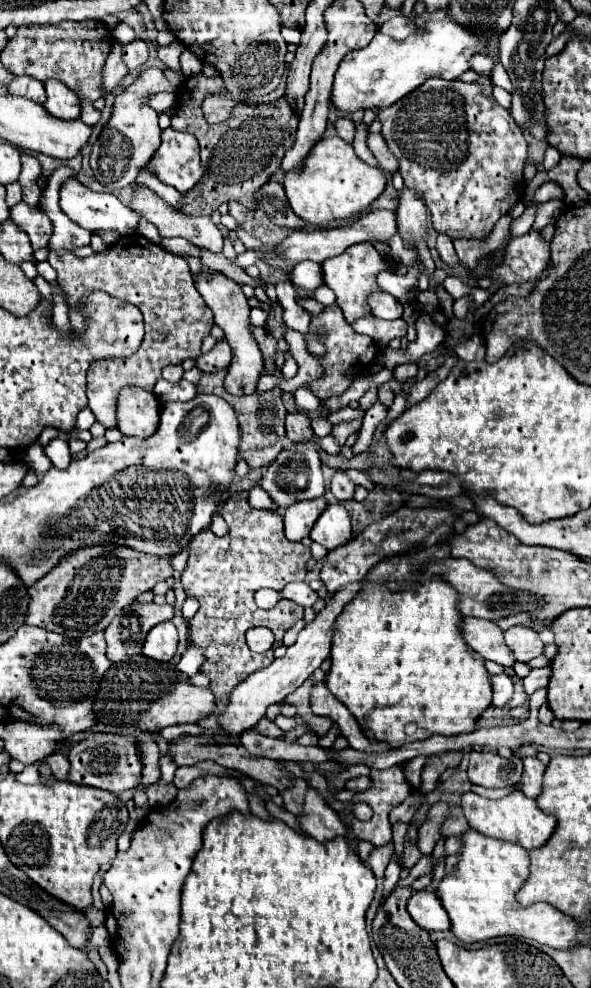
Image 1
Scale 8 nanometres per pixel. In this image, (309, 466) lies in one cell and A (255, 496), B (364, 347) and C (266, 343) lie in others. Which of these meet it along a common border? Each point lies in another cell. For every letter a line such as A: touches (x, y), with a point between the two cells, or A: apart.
A: touches (269, 496)
B: apart
C: apart

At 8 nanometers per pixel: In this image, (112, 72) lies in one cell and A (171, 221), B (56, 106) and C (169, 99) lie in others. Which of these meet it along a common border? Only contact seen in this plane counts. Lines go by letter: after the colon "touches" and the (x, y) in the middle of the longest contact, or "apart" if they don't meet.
A: apart
B: apart
C: apart

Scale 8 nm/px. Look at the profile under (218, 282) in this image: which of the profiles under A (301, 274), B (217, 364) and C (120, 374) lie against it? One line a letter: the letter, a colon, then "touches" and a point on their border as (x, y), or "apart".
A: apart
B: touches (231, 351)
C: touches (205, 301)

